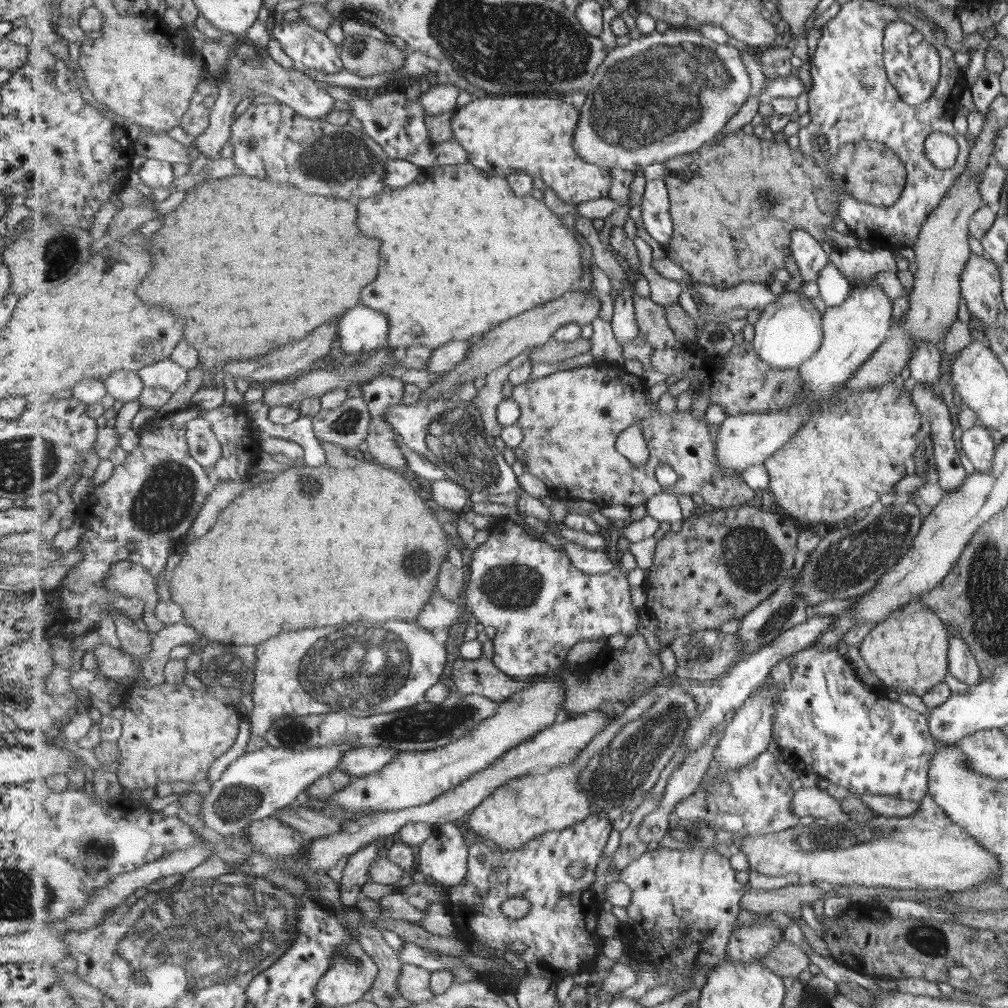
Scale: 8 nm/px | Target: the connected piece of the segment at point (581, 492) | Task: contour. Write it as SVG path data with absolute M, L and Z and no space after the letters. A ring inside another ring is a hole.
M591 364L584 367L575 367L574 369L556 371L555 373L546 375L545 377L531 379L525 384L517 385L513 389L512 398L517 401L517 404L520 406L521 418L516 425L520 427L523 432L523 440L513 449L506 446L501 452L501 455L503 456L505 462L509 464L509 466L514 463L516 455L516 458L521 462L521 464L523 464L524 472L529 472L533 474L533 476L536 476L538 479L540 479L551 491L555 498L562 500L587 500L590 503L594 503L598 507L606 507L615 504L623 504L629 508L646 506L647 502L649 502L653 496L657 496L657 494L661 494L666 490L677 495L678 497L683 494L683 496L693 496L693 498L695 498L695 494L697 494L701 496L703 502L711 504L711 506L719 506L721 508L744 506L747 504L747 502L749 502L749 500L753 500L753 498L757 496L757 494L755 494L756 490L752 489L751 486L745 482L743 476L737 475L735 471L729 471L729 473L725 473L725 471L721 471L721 467L719 467L719 463L717 463L717 457L715 457L715 448L717 448L717 440L719 440L719 430L721 430L721 425L709 424L705 416L695 416L691 408L683 411L682 414L679 412L675 413L675 408L671 414L661 414L661 410L659 410L659 404L651 403L653 402L653 399L651 399L651 401L647 399L647 392L649 392L649 390L650 388L647 387L647 384L645 384L644 375L635 376L633 374L629 374L623 365L618 364L608 366L605 364ZM635 424L639 424L639 426L641 426L641 430L643 430L645 438L647 438L647 442L649 442L651 458L649 461L647 461L647 463L645 463L645 465L635 465L633 461L629 460L626 456L623 456L623 454L621 454L619 449L616 447L618 438L621 436L621 434L623 434L623 430L627 430L627 428L631 428L631 426L635 426ZM663 464L670 465L678 475L677 482L674 485L671 485L669 488L667 488L665 484L659 484L659 482L657 482L657 476L655 476L655 470L657 470L659 466L663 466Z

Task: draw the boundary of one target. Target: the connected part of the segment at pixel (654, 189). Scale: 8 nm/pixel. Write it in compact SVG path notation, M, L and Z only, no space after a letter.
M665 178L646 182L640 207L643 227L653 239L667 248L674 235L674 220Z

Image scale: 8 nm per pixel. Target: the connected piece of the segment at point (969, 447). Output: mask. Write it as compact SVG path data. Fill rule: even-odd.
M977 423L963 430L959 442L961 442L961 449L965 456L977 473L991 470L991 458L993 458L995 445L985 427Z

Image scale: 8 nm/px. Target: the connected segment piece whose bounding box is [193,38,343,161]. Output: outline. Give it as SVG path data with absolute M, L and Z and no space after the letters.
M241 38L240 42L229 50L229 60L225 64L224 78L219 77L219 98L210 116L209 129L201 137L195 138L193 146L199 154L208 157L211 161L221 159L221 150L225 144L230 143L233 127L233 114L241 100L248 96L263 95L268 98L275 97L277 101L293 107L301 116L310 119L323 119L334 109L343 107L324 88L303 73L303 70L291 68L287 70L281 64L275 63L266 49L257 48L250 42Z

